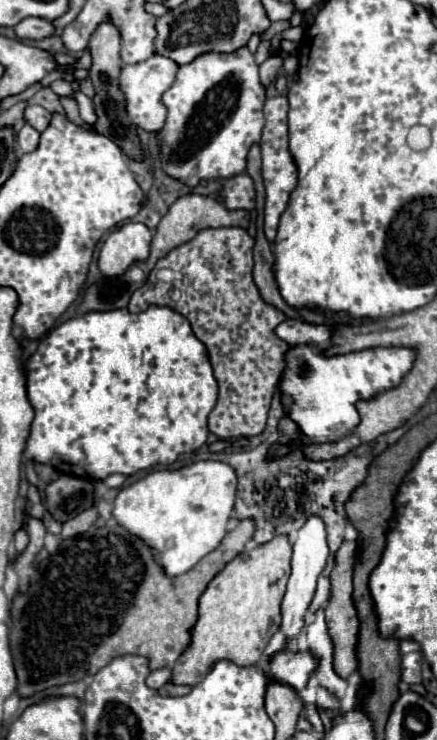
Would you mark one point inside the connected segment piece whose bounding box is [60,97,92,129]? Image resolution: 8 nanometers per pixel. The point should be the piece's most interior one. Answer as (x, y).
(68, 103)

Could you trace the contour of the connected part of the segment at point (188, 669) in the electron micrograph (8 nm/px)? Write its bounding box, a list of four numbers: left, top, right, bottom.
[170,535,290,683]

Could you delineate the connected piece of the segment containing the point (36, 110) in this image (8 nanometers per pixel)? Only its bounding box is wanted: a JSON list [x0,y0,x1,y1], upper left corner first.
[24,105,52,131]

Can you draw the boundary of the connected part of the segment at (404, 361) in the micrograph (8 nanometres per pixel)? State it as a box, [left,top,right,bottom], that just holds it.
[280,347,414,439]

